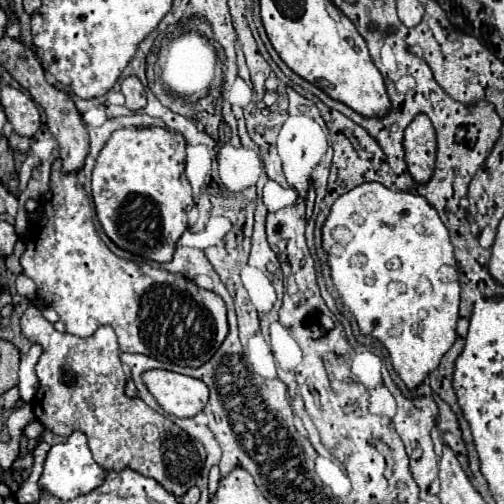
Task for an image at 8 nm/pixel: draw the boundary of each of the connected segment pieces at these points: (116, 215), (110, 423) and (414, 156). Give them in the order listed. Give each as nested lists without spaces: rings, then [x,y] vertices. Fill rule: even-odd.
[[[160,126],[120,128],[108,138],[92,170],[92,198],[96,206],[96,216],[104,232],[112,238],[116,246],[148,260],[156,262],[172,260],[176,242],[188,226],[188,212],[194,206],[192,188],[188,184],[188,178],[184,176],[184,158],[186,158],[184,136]]]
[[[30,306],[24,312],[20,326],[32,344],[40,344],[44,348],[44,354],[36,364],[40,386],[34,400],[30,402],[36,410],[36,420],[44,428],[66,438],[74,430],[84,432],[94,460],[104,470],[132,468],[144,476],[154,478],[176,498],[184,496],[188,488],[196,484],[196,478],[200,476],[206,462],[202,442],[188,436],[180,426],[152,410],[140,398],[130,400],[124,396],[126,372],[120,362],[118,338],[110,326],[98,328],[90,338],[78,338],[68,332],[60,334],[36,306]],[[64,370],[70,370],[76,376],[74,386],[60,382]],[[148,426],[156,428],[156,438],[148,436]]]
[[[418,114],[404,132],[404,150],[408,172],[418,184],[426,184],[436,164],[436,132],[428,116]]]

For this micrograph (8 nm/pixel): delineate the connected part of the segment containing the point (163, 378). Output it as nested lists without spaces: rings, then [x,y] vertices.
[[[148,370],[142,376],[156,402],[176,418],[192,418],[208,404],[208,386],[192,376],[170,370]]]

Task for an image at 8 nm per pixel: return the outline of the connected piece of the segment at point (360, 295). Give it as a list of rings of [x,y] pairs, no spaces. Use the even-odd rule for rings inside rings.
[[[368,182],[344,196],[340,196],[322,230],[322,246],[328,254],[328,264],[332,270],[332,280],[342,296],[342,302],[356,316],[362,334],[378,338],[390,352],[392,366],[412,390],[416,388],[442,360],[442,356],[452,348],[456,340],[460,286],[458,268],[454,260],[454,248],[448,238],[448,230],[442,224],[436,210],[422,198],[410,192],[398,192],[394,188],[384,188],[382,184]],[[400,258],[402,268],[390,270],[388,262]]]

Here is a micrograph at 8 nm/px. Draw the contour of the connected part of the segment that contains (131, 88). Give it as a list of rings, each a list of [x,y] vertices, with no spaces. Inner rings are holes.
[[[128,76],[122,80],[122,94],[126,96],[126,108],[138,112],[146,106],[146,92],[142,82],[136,76]]]

